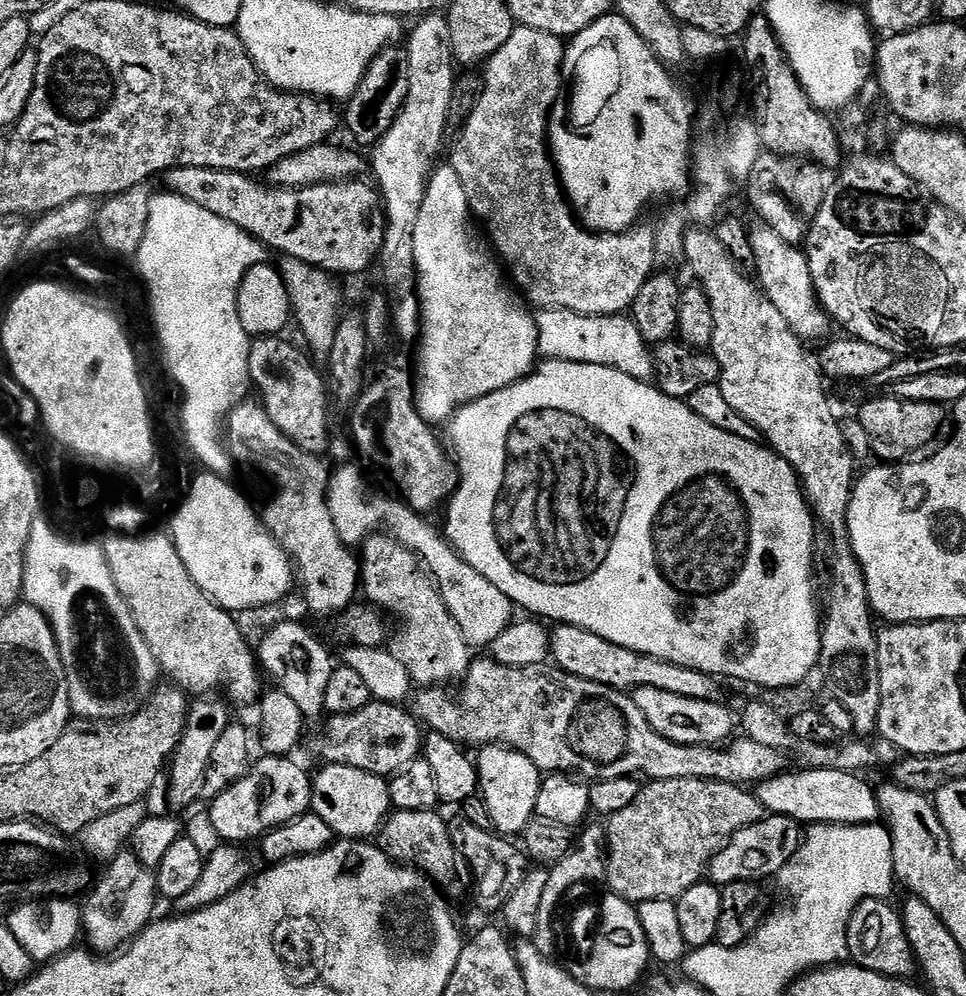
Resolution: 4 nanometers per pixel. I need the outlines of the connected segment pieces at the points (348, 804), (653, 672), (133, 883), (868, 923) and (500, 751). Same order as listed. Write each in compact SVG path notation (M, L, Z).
M328 764L312 781L311 811L330 826L337 837L364 840L379 833L390 815L392 799L388 793L389 781L366 770L351 768L345 764Z
M561 624L551 629L550 656L555 667L578 678L598 682L602 686L621 690L652 686L654 690L670 690L670 694L682 694L682 698L715 702L721 699L719 686L721 683L717 677L707 676L704 672L671 664L653 656L643 656L634 650L626 650L626 646L606 642L606 638L598 638L598 634L573 624Z
M123 850L114 857L103 870L104 877L99 877L95 886L91 889L88 905L82 908L82 932L88 936L87 947L97 954L116 954L125 946L132 943L149 924L153 923L152 911L156 908L158 893L156 890L156 874L151 868L147 868L131 850Z
M887 899L864 900L852 912L848 923L848 955L859 968L874 970L895 980L908 980L917 975L916 955L907 941L901 913L888 905Z
M490 744L479 749L480 756L475 757L476 771L480 773L479 795L484 795L484 808L488 811L488 816L492 819L491 827L497 833L503 834L508 838L516 838L523 833L530 821L536 816L536 803L538 802L538 790L540 789L540 781L542 773L538 766L534 766L534 762L530 762L530 758L526 758L526 754L516 752L513 748L505 748L498 744Z

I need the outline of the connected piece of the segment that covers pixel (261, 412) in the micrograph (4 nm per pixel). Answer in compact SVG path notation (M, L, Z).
M241 402L228 413L226 425L228 424L228 452L240 464L249 464L252 468L261 468L266 475L272 476L276 483L276 493L268 500L264 512L262 508L262 523L273 536L279 540L288 559L292 561L295 572L295 579L298 581L298 588L304 591L304 600L312 612L320 616L332 616L349 608L357 599L360 582L360 561L354 555L353 549L339 540L339 532L334 528L331 521L330 510L328 509L328 484L330 468L320 461L320 458L313 458L309 453L302 451L266 414L266 410L259 403L248 404Z

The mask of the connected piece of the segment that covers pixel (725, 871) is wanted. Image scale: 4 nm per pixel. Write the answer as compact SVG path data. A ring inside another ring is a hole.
M765 815L754 826L735 832L732 841L714 857L710 865L711 883L725 886L740 881L764 882L767 876L779 877L782 866L786 866L800 848L801 839L802 826L794 818Z

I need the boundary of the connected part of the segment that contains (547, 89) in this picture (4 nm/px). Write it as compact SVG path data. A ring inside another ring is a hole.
M519 26L513 30L506 46L483 65L482 87L472 112L459 129L460 137L452 148L450 163L462 182L473 217L486 229L495 255L529 305L537 304L540 310L561 308L587 316L619 316L631 309L638 290L642 290L657 267L658 236L644 222L627 232L593 232L584 227L564 195L548 142L548 117L562 96L560 75L566 72L565 47L561 37L542 30Z

